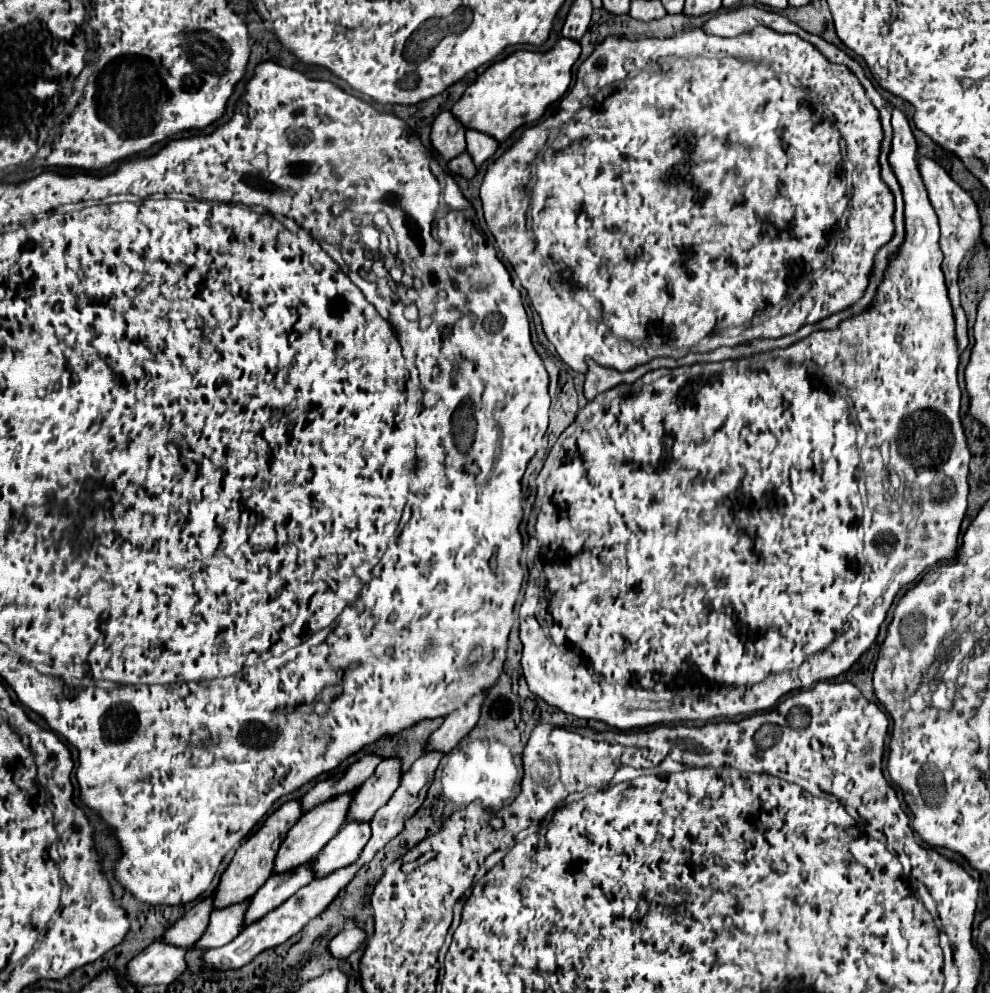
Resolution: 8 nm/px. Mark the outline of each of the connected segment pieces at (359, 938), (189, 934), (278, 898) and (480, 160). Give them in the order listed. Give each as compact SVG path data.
M351 926L351 928L345 928L341 930L331 942L329 942L329 952L333 954L333 958L347 958L351 956L357 948L361 948L361 944L365 942L365 932Z
M209 896L197 902L171 928L167 928L161 940L165 940L165 944L177 944L177 946L189 948L189 944L193 944L201 936L201 932L207 928L211 912L213 912L213 898Z
M311 862L293 870L293 872L285 872L285 874L273 874L261 890L257 890L253 894L253 898L249 900L247 912L243 916L243 926L249 926L257 920L261 920L267 912L271 912L273 908L281 906L285 900L289 900L289 896L293 896L299 888L303 888L305 884L309 884L313 880L313 870L311 870Z
M471 130L467 132L467 152L477 168L481 168L497 152L497 148L499 144L491 136L481 132L471 132Z

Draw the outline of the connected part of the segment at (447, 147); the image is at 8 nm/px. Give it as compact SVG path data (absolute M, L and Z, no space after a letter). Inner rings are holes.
M441 112L435 118L431 126L431 146L447 162L465 152L465 128L457 124L451 112Z

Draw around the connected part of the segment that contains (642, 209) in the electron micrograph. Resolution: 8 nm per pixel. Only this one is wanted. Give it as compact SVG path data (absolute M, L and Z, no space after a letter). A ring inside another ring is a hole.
M757 26L757 28L755 28L755 30L753 30L753 32L749 32L749 34L743 34L743 36L737 36L737 38L717 38L717 36L709 36L709 34L705 34L705 32L703 32L703 30L701 30L701 28L695 28L695 30L689 30L689 32L679 32L679 34L675 34L675 36L673 36L673 38L661 38L661 40L659 40L659 38L639 38L639 40L627 40L627 38L615 38L615 36L611 36L611 38L607 38L607 40L605 40L605 42L601 42L601 44L599 44L599 46L597 46L597 48L595 48L595 50L593 50L593 54L591 54L591 56L589 56L589 58L587 58L587 60L585 60L585 62L583 62L583 64L581 64L581 65L580 65L580 66L579 66L579 68L578 68L578 72L577 72L577 80L576 80L576 83L575 83L575 85L574 85L574 86L573 86L573 88L572 88L572 89L571 89L571 90L570 90L570 92L569 92L569 93L567 93L567 94L566 94L566 95L565 95L565 96L564 96L564 97L563 97L563 99L561 99L561 101L559 101L559 107L558 107L558 110L557 110L557 111L556 111L556 112L555 112L555 113L554 113L554 114L553 114L553 116L552 116L552 117L551 117L551 118L546 118L546 119L545 119L545 120L544 120L544 122L542 122L542 120L540 120L540 121L539 121L539 122L537 122L537 123L535 123L535 124L532 124L532 125L529 125L529 126L527 126L527 127L526 127L526 128L525 128L525 129L524 129L524 131L523 131L523 136L521 136L521 138L519 138L519 140L517 140L517 142L515 142L515 144L513 144L513 148L509 148L509 150L507 150L507 152L505 152L505 154L503 154L503 156L501 156L501 158L499 158L499 160L497 160L497 162L495 162L495 164L491 164L491 166L489 166L489 168L487 168L487 174L485 174L485 178L483 178L483 186L481 186L481 200L483 200L483 212L485 212L485 220L487 220L487 226L489 226L489 230L491 230L491 234L493 234L493 236L495 236L495 240L497 240L497 246L499 246L499 250L501 250L501 254L503 254L503 256L505 256L505 258L507 258L507 260L509 260L509 264L511 264L511 266L513 266L513 270L515 270L515 274L517 274L517 278L519 278L519 280L521 280L521 286L523 286L523 288L525 288L525 290L527 290L527 294L529 294L529 298L531 298L531 306L533 306L533 308L535 308L535 310L537 310L537 314L539 314L539 318L541 318L541 324L543 324L543 330L545 330L545 336L547 336L547 340L549 340L549 342L551 342L551 344L553 344L553 346L555 346L555 350L557 350L557 354L559 354L559 356L561 356L561 360L563 360L563 362L565 362L565 364L567 364L567 366L571 366L571 368L573 368L573 370L577 370L577 372L585 372L585 370L587 370L587 366L585 366L585 358L587 358L587 356L589 356L589 358L593 358L593 360L595 360L595 362L599 362L599 364L603 364L603 366L609 366L609 368L617 368L617 370L621 370L621 372L623 372L623 370L629 370L629 368L635 368L635 366L639 366L639 364L645 364L645 362L649 362L649 360L653 360L653 358L657 358L657 356L673 356L673 358L681 358L681 356L685 356L685 354L689 354L689 352L709 352L709 350L715 350L715 348L719 348L719 346L737 346L737 344L743 344L743 342L747 342L747 340L753 340L753 338L779 338L779 336L787 336L787 334L793 334L793 332L795 332L795 330L799 330L799 328L801 328L801 326L805 326L805 324L815 324L815 322L819 322L819 320L823 320L823 318L827 318L827 316L831 316L831 314L835 314L835 312L839 312L839 310L845 310L845 308L847 308L847 306L851 306L851 304L853 304L853 302L857 302L857 300L859 300L859 298L861 298L861 296L863 296L863 292L865 292L865 288L867 288L867 284L869 284L869 272L871 272L871 268L873 268L873 256L875 256L875 252L877 252L877 250L879 250L879 248L881 248L881 246L883 246L883 244L887 244L887 242L889 242L889 240L891 240L891 236L893 236L893 196L891 196L891 192L889 192L889 188L887 188L887 186L885 186L885 182L883 182L883 180L881 180L881 176L879 176L879 162L877 162L877 156L879 156L879 146L881 146L881 140L883 140L883 136L881 136L881 134L883 134L883 130L881 130L881 122L879 122L879 112L877 112L877 108L875 108L875 106L873 106L873 104L871 104L871 100L869 100L869 98L867 98L867 96L865 96L865 90L863 90L863 86L861 86L861 84L859 84L859 80L857 80L857 78L855 78L855 74L853 74L853 72L851 72L851 70L849 70L849 68L847 68L847 66L841 66L841 64L831 64L831 62L829 62L829 60L827 60L827 58L825 58L825 56L823 56L823 54L821 54L821 52L819 52L819 50L817 50L817 48L815 48L815 46L811 46L811 44L809 44L809 42L805 42L805 40L801 40L801 38L799 38L799 36L793 36L793 34L777 34L777 32L773 32L773 30L769 30L769 28L765 28L765 26ZM597 84L610 84L610 87L611 87L611 85L612 85L612 88L609 88L609 90L607 90L607 92L605 92L605 94L603 94L603 92L596 92L596 90L597 90ZM551 128L559 128L559 132L557 132L557 138L555 138L555 140L553 140L553 142L551 142L551 144L549 144L549 146L547 146L547 148L544 148L544 147L546 147L546 142L547 142L547 138L548 138L548 135L549 135L549 130L551 130ZM533 158L535 158L535 162L533 162L533 176L537 176L537 184L535 184L535 186L533 186L533 188L531 188L531 190L529 190L529 182L531 182L531 174L529 174L529 166L531 166L531 160L533 160ZM527 218L529 218L529 220L533 220L533 230L531 230L531 228L527 228Z

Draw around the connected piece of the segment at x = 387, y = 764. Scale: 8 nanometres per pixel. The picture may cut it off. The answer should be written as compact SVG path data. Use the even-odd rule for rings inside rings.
M389 758L383 760L375 774L353 794L347 820L349 822L371 822L375 812L389 802L393 792L401 782L401 760Z

